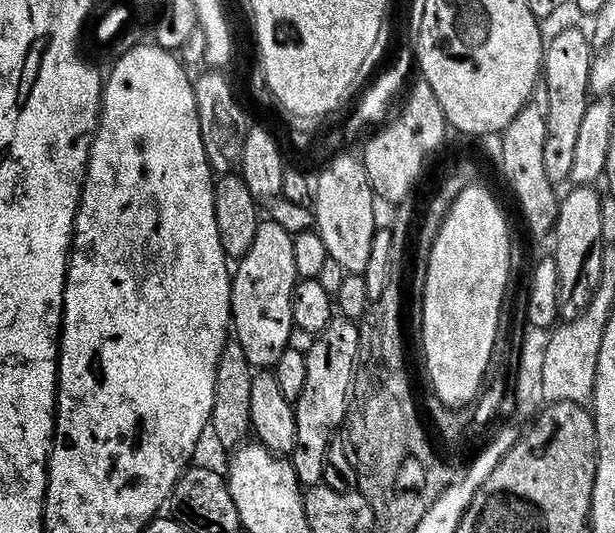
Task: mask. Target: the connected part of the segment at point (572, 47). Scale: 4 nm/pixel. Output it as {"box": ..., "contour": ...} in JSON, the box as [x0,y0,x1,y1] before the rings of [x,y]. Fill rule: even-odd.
{"box":[544,28,594,152],"contour":[[[566,28],[549,41],[556,50],[565,52],[563,60],[557,66],[546,68],[544,86],[548,88],[548,130],[551,141],[556,145],[572,152],[578,144],[578,136],[592,103],[590,86],[590,70],[592,68],[594,49],[589,33],[580,28]]]}

